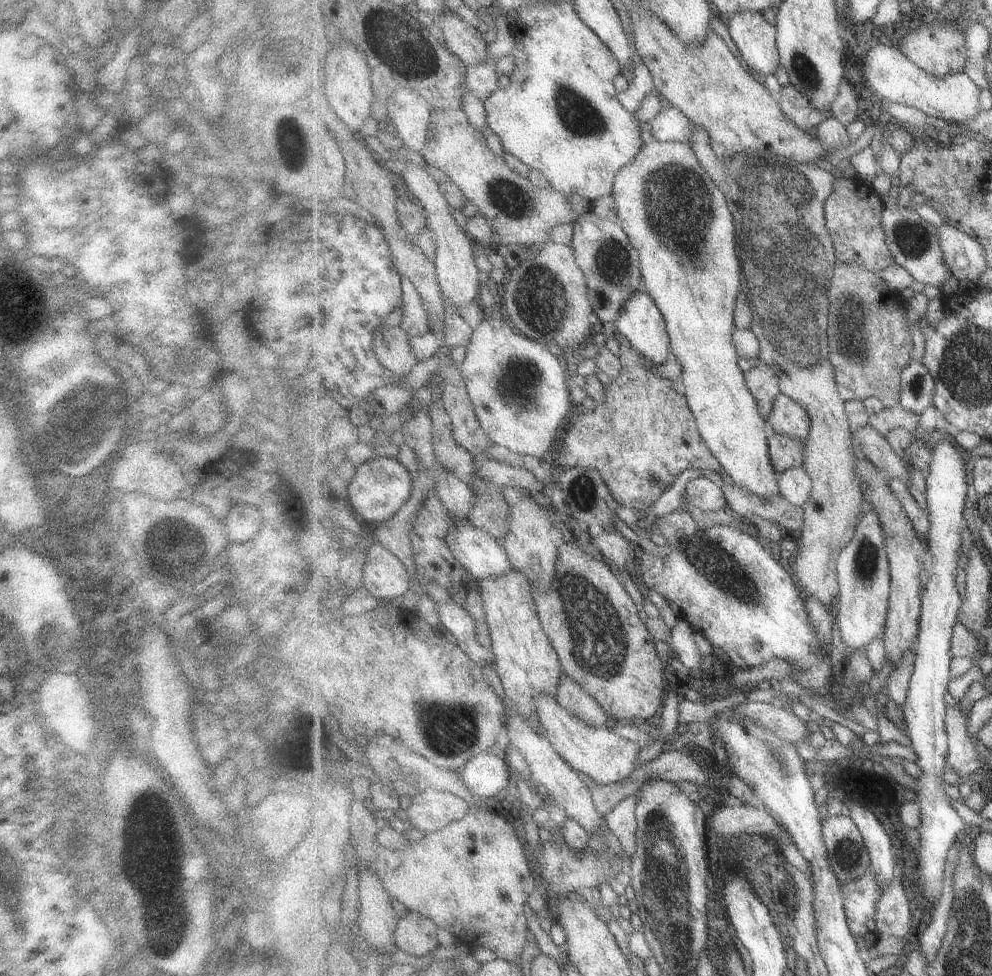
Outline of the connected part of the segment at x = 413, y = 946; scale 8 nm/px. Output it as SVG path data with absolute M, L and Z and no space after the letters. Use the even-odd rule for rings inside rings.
M407 911L398 919L393 938L401 951L417 956L426 956L439 947L437 940L439 925L415 911Z

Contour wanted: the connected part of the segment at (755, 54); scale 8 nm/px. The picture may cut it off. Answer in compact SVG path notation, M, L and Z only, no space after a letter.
M745 11L731 17L728 27L742 60L745 61L750 68L757 70L759 74L763 74L764 76L775 74L781 65L780 50L776 43L777 25L767 22L767 20L763 18L763 13Z

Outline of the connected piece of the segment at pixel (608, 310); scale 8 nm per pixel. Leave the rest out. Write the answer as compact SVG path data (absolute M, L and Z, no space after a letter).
M592 210L583 213L574 222L572 247L577 264L584 270L589 285L589 298L594 312L602 322L619 320L625 303L637 290L643 290L640 254L630 241L625 229L615 220L607 220Z

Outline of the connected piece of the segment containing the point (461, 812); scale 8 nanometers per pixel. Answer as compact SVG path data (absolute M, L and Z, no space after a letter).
M427 790L427 792L421 792L417 796L414 794L411 804L406 810L401 811L401 813L405 814L404 818L406 822L419 836L449 827L451 823L467 816L467 813L471 810L471 805L459 795L448 792L437 792L437 790Z

